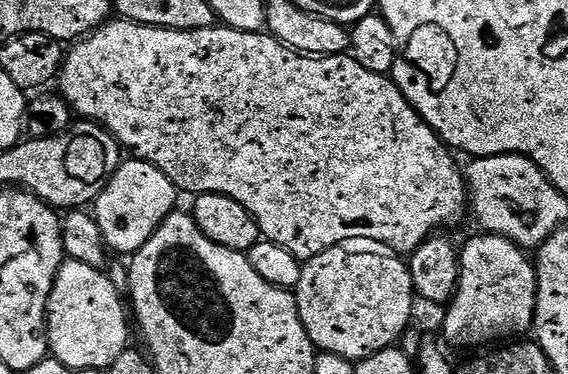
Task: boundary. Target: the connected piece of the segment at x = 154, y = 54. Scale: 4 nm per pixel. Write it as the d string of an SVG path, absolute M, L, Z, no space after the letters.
M114 18L101 28L95 28L89 36L79 39L67 51L57 84L57 91L75 113L100 120L123 149L131 148L135 157L149 160L179 181L182 179L194 194L219 192L221 196L239 200L257 220L265 239L283 244L299 258L319 256L324 250L350 242L346 240L383 240L386 243L383 245L389 246L395 253L410 254L435 235L434 228L454 224L468 212L468 181L463 169L454 165L455 153L434 127L406 101L406 96L389 75L367 66L350 54L312 56L297 52L265 31L245 32L229 26L194 30L157 28L154 24Z

